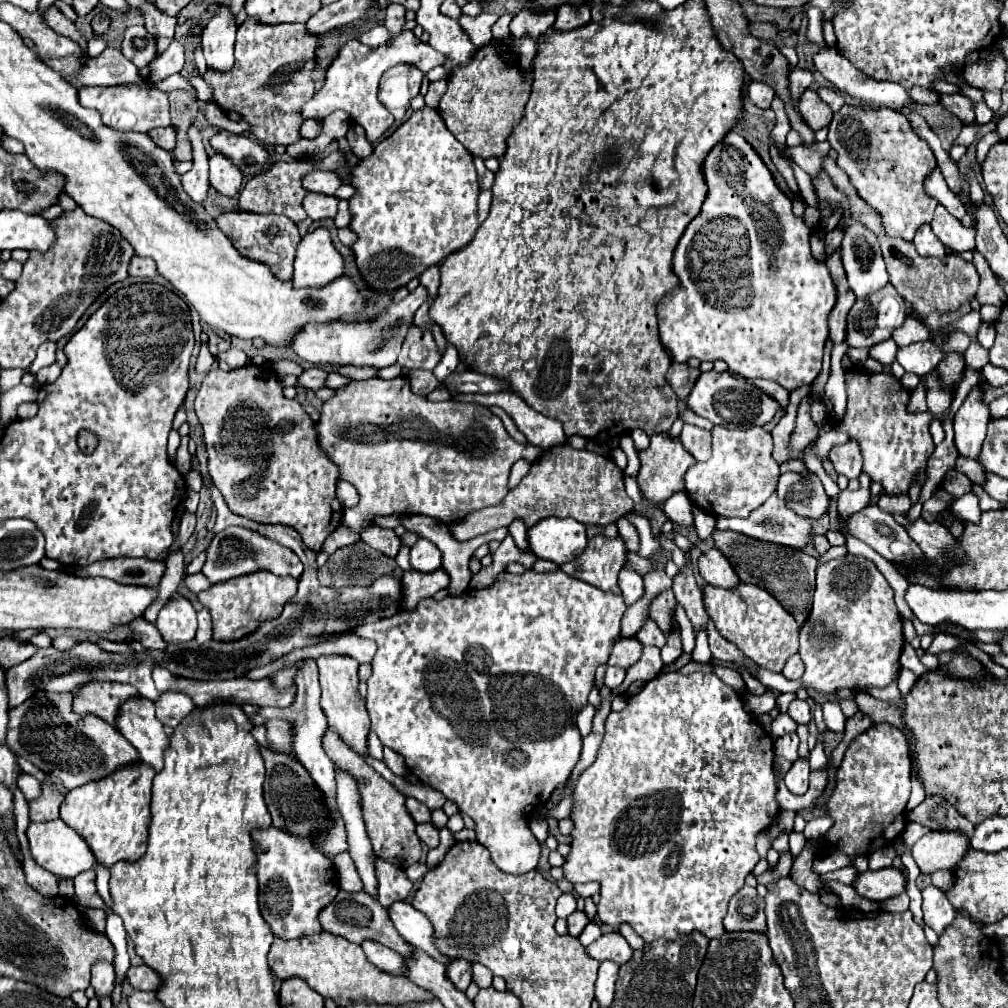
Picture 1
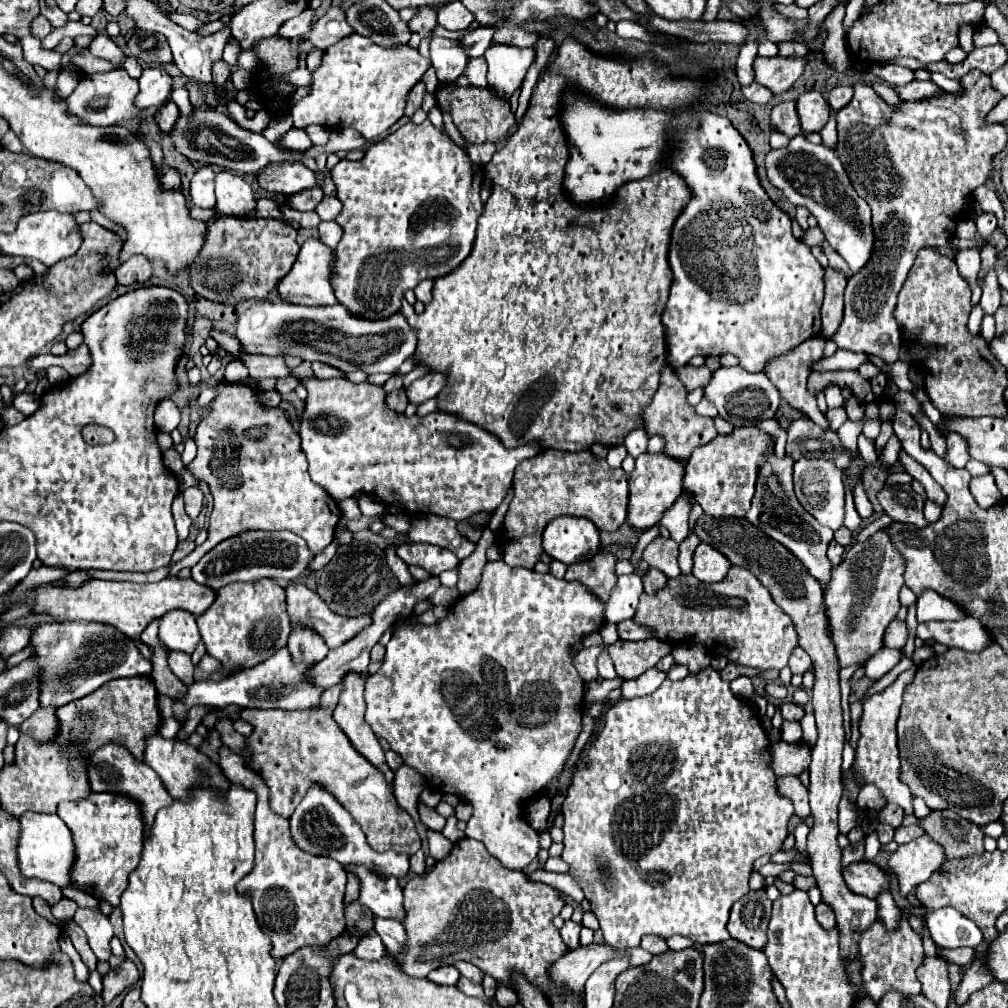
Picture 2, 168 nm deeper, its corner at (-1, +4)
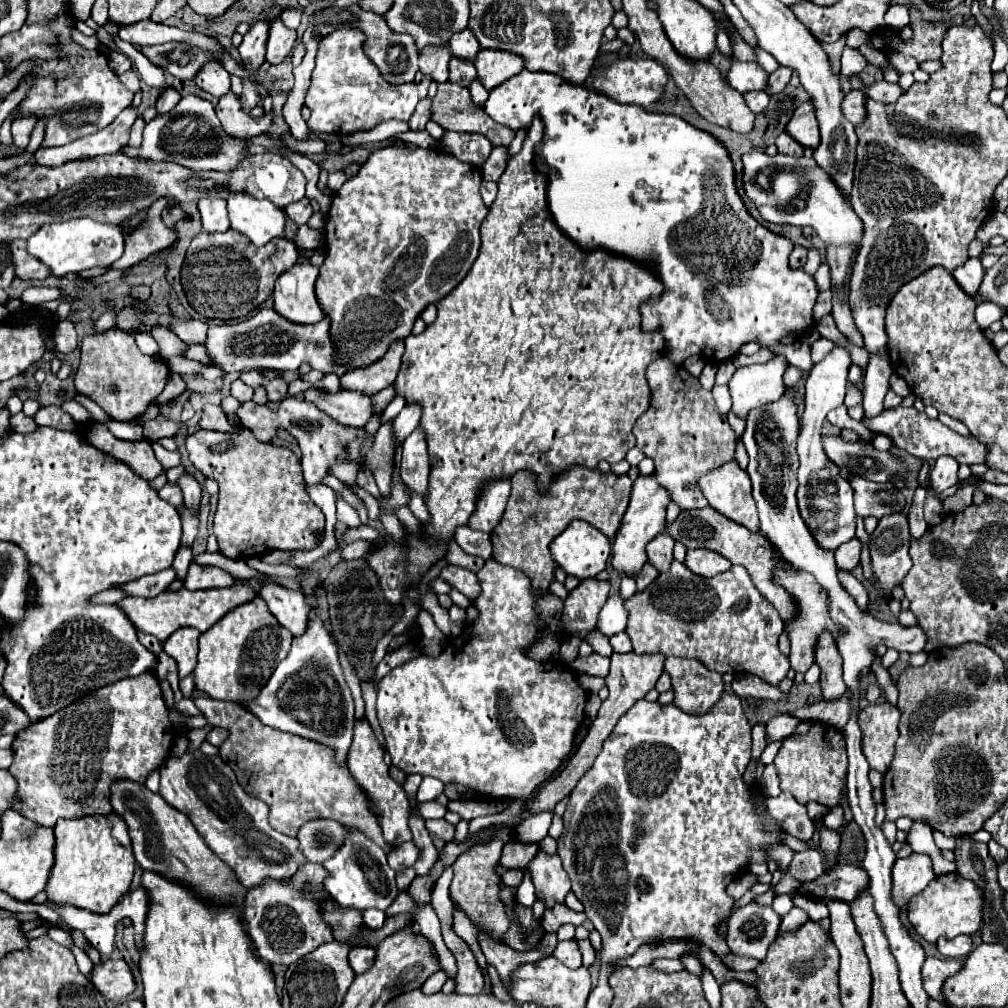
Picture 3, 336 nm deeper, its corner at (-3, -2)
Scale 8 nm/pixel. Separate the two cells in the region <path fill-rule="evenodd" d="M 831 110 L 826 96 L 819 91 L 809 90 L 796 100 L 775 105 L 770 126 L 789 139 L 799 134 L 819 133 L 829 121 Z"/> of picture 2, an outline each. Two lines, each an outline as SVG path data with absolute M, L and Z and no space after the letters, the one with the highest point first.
M809 90L795 100L802 134L819 133L829 121L830 108L826 96L819 91Z
M795 100L784 101L773 107L770 116L770 126L775 127L778 133L786 135L789 139L802 134Z

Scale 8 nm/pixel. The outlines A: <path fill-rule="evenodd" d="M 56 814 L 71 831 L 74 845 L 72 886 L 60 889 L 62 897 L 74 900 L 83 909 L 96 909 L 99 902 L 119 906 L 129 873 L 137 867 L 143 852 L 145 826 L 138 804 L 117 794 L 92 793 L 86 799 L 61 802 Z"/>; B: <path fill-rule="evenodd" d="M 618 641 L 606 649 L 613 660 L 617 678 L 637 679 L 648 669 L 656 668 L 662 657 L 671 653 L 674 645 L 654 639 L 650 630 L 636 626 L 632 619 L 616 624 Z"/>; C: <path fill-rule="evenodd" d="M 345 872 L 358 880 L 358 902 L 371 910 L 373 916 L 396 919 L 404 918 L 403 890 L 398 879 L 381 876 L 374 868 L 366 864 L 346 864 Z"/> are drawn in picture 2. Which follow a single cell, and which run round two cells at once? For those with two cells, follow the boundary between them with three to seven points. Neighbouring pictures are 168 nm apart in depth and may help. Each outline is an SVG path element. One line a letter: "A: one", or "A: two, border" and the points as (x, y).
A: two, border (72, 886), (91, 894), (99, 901)
B: two, border (652, 638), (634, 641), (618, 640)
C: one

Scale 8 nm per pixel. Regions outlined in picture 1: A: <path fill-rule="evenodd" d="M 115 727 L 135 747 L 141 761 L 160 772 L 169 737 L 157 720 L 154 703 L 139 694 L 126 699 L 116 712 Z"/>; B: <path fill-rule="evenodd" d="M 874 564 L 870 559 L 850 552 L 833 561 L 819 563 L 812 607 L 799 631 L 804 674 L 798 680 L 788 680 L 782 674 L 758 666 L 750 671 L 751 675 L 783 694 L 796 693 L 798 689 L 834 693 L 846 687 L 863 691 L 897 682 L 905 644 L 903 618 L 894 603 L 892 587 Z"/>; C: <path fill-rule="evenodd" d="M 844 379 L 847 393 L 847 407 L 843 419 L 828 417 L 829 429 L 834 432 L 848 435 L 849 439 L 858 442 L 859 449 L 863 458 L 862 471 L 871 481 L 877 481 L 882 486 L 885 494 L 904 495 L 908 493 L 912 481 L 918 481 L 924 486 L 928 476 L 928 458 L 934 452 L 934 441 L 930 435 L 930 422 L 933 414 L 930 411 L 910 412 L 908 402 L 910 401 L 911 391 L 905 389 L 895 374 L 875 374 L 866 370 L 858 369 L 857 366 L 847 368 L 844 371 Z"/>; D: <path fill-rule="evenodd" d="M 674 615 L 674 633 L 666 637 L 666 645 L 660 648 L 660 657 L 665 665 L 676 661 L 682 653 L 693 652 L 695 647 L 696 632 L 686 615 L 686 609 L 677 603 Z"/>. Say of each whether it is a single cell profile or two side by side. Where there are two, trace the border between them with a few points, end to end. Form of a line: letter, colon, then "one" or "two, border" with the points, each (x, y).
A: one
B: one
C: one
D: two, border (675, 618), (679, 627), (681, 650), (683, 652)

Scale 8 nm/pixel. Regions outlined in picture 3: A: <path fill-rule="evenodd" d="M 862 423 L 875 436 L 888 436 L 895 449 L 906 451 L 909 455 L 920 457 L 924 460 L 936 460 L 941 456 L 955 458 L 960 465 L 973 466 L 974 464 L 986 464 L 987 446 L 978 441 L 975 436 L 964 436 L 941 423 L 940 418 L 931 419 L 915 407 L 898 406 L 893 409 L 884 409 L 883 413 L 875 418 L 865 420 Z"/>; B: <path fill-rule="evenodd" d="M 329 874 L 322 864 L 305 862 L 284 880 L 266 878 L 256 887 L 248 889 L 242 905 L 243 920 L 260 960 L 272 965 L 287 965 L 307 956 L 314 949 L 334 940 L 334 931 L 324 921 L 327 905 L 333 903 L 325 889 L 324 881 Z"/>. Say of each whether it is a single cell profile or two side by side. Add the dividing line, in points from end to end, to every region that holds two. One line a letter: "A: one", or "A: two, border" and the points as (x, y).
A: one
B: one

